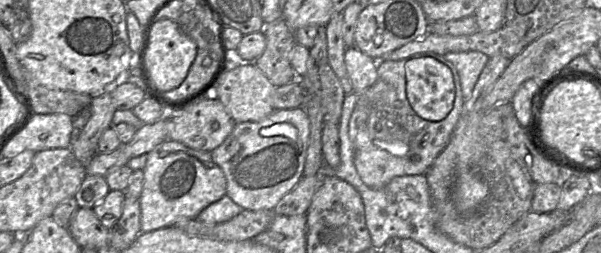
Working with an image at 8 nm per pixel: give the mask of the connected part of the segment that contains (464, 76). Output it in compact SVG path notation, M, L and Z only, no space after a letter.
M479 51L450 52L444 55L457 69L464 102L472 97L474 86L489 57Z

